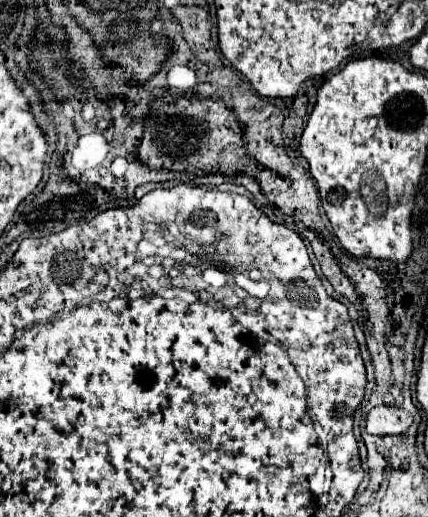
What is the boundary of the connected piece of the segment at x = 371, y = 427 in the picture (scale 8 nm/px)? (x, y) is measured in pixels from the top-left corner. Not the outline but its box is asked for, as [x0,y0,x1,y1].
[366,407,412,435]

